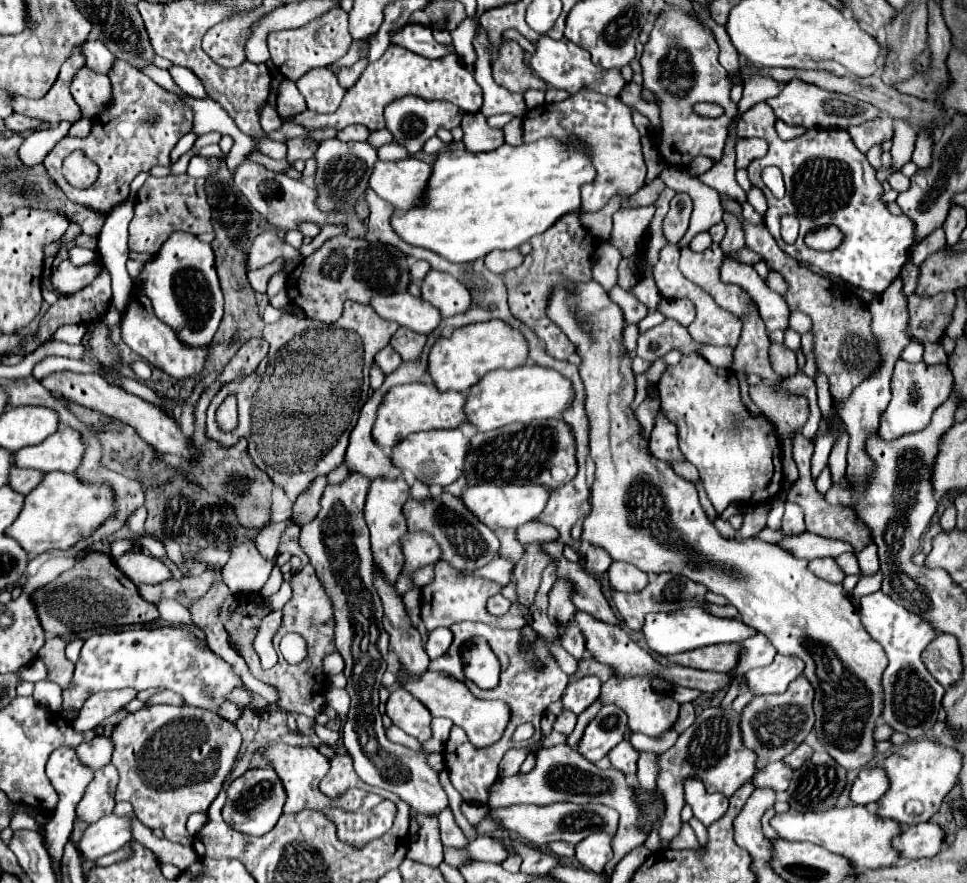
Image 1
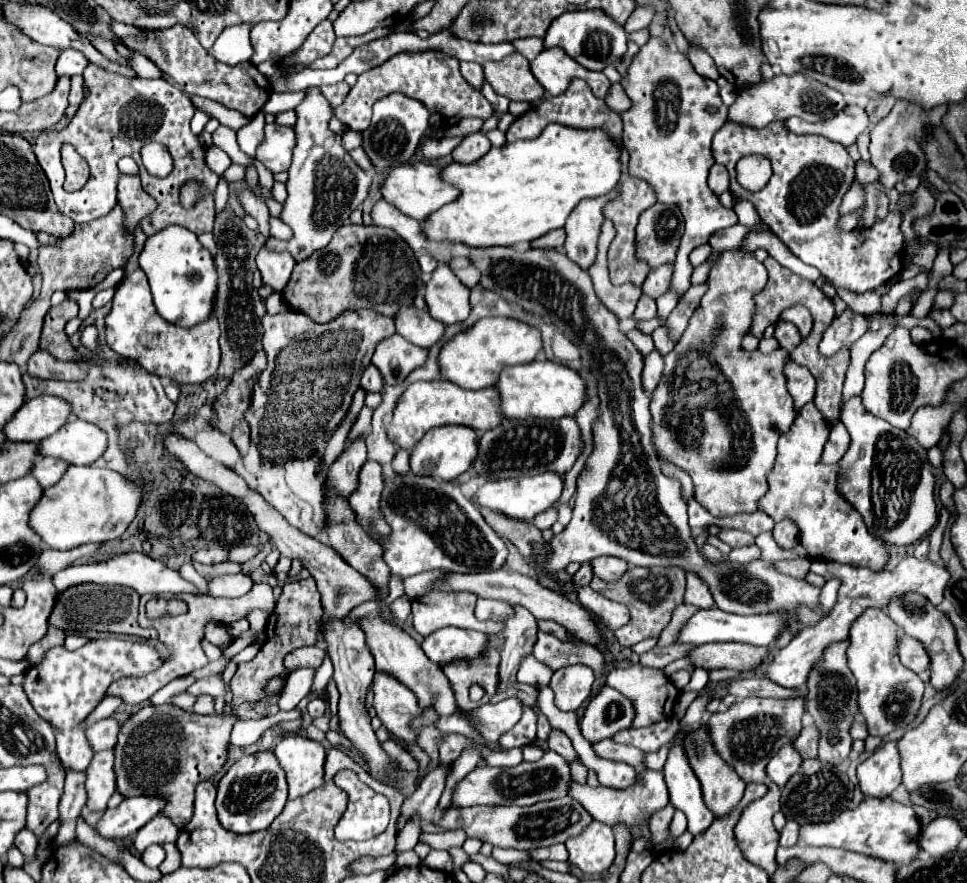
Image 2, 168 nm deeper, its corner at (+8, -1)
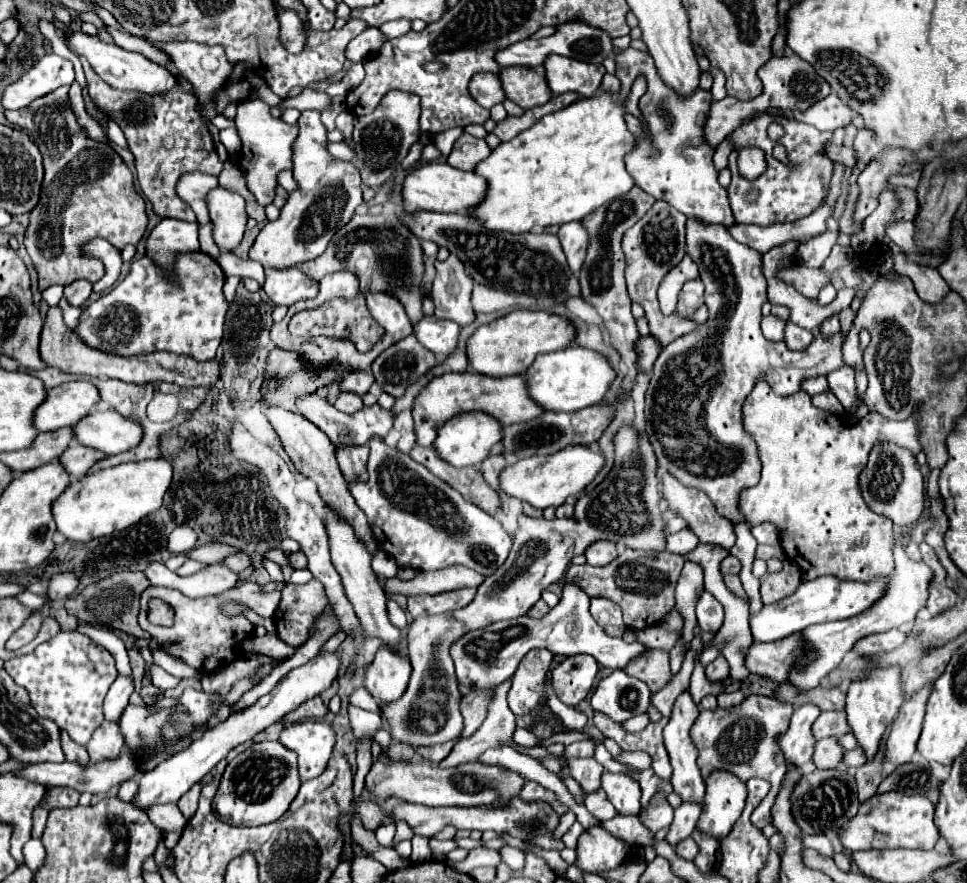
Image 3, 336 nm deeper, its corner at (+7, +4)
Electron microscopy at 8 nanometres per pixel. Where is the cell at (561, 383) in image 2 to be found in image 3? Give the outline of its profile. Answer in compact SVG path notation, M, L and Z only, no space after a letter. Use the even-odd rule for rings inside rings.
M570 345L558 353L538 355L534 365L526 371L528 393L542 405L546 411L578 411L586 409L588 405L598 405L604 395L608 393L608 385L614 379L614 371L610 363L596 351Z

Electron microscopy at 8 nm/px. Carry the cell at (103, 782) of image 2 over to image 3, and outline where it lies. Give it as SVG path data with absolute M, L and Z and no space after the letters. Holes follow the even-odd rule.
M104 721L96 731L94 737L88 741L86 751L90 753L90 761L102 761L102 757L118 757L122 751L124 739L116 723Z

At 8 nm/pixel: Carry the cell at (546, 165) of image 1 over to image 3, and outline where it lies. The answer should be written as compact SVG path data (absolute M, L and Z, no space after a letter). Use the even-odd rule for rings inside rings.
M638 77L632 85L632 91L624 103L618 101L616 95L600 93L596 97L588 97L576 101L574 105L544 115L536 125L518 133L514 139L500 143L490 157L476 165L476 173L486 179L486 195L484 201L470 209L470 217L480 221L484 229L490 231L510 231L510 233L528 233L534 227L550 227L550 225L564 225L576 219L584 219L600 205L620 197L634 187L632 177L624 167L624 155L634 147L634 137L626 129L624 111L638 115L638 99L646 91L646 79Z

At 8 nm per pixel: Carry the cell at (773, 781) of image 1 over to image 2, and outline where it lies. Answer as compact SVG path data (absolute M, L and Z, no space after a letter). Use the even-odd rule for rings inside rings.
M789 742L789 744L781 746L781 750L777 752L777 756L769 762L767 774L769 774L769 778L771 778L775 784L785 786L785 782L799 770L801 764L803 764L801 754L795 750L795 744Z

